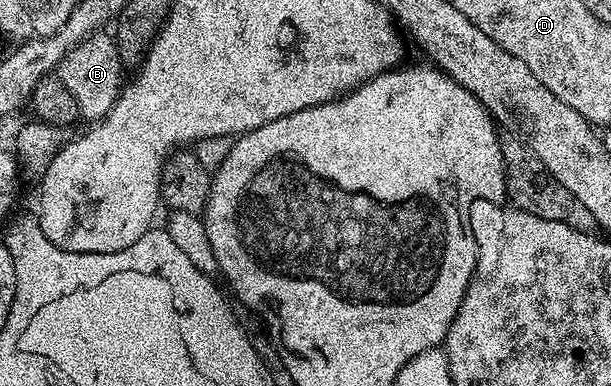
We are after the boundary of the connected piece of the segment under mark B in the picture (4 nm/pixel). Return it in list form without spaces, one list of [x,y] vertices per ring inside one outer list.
[[[106,31],[93,33],[84,39],[76,48],[69,49],[56,70],[56,76],[62,80],[64,87],[72,91],[72,99],[76,99],[78,116],[84,122],[97,123],[107,117],[116,103],[118,94],[124,84],[124,66],[118,56],[118,42]]]

